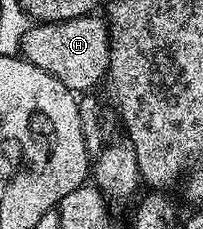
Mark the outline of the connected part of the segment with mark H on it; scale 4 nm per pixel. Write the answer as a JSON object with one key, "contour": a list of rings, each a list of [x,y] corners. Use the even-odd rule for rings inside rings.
{"contour":[[[88,16],[64,22],[41,22],[30,25],[21,47],[22,57],[29,64],[37,64],[49,76],[61,80],[65,88],[76,92],[91,92],[99,81],[108,77],[107,65],[111,59],[111,35],[102,17]]]}

